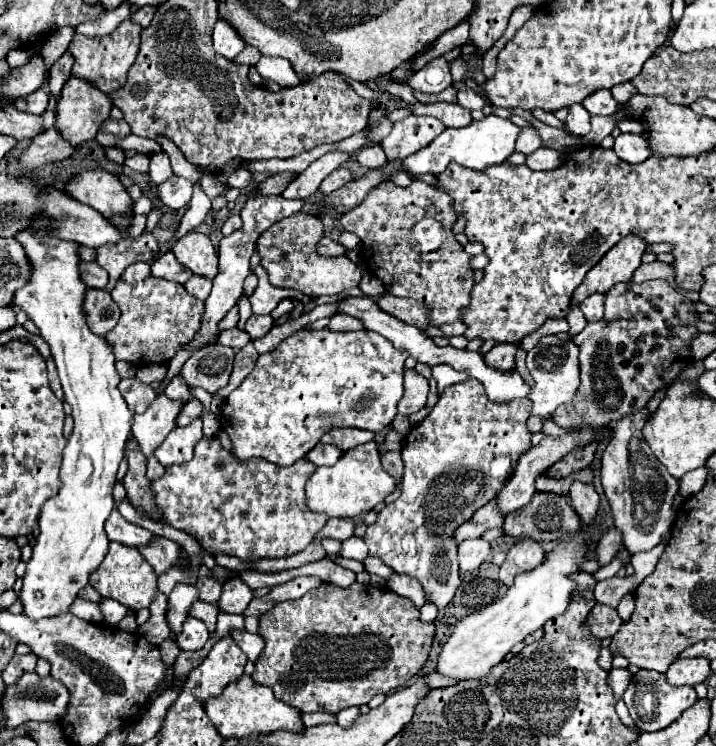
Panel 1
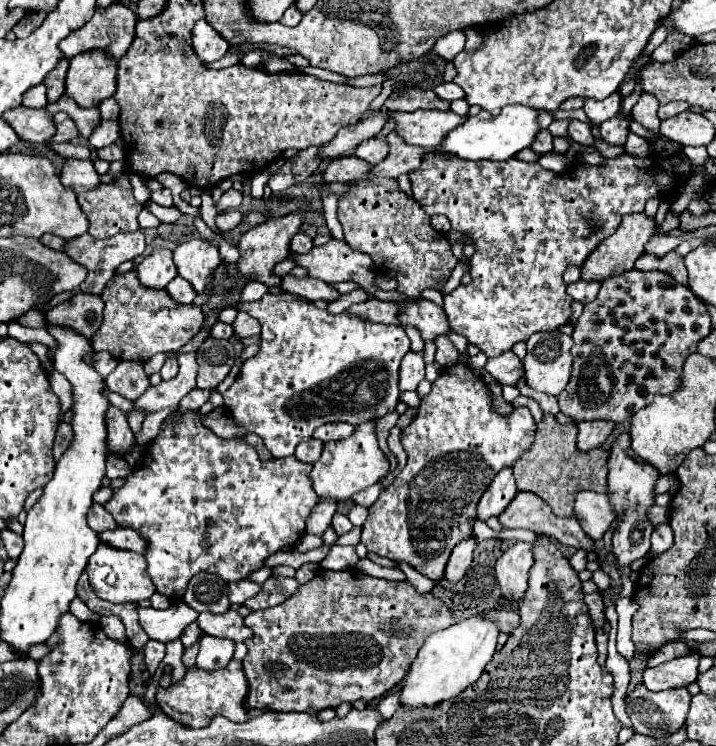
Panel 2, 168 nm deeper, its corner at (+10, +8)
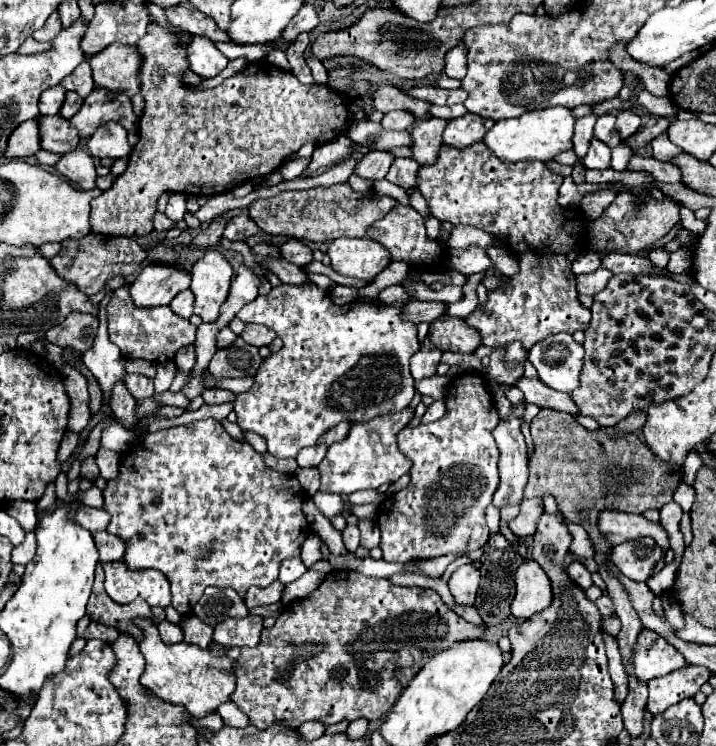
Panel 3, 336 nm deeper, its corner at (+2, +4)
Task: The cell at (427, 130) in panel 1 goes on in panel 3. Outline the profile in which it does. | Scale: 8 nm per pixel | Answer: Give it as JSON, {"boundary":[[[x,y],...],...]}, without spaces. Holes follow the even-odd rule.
{"boundary":[[[464,114],[448,122],[442,138],[444,138],[444,144],[464,148],[464,146],[480,142],[484,134],[486,134],[486,128],[484,128],[482,118],[474,114]]]}

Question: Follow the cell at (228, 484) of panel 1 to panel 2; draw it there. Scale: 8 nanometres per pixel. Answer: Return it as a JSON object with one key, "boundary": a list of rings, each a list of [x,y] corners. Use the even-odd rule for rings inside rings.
{"boundary":[[[182,412],[184,420],[180,424],[170,424],[164,422],[160,428],[160,434],[156,438],[156,442],[150,446],[148,450],[148,464],[142,464],[140,468],[136,468],[128,478],[126,484],[118,490],[114,490],[112,498],[104,504],[104,508],[114,516],[114,520],[122,526],[122,528],[134,528],[138,532],[142,532],[142,536],[148,540],[148,552],[146,552],[146,562],[148,562],[148,574],[156,586],[156,590],[164,596],[168,596],[172,602],[180,602],[186,586],[190,582],[190,578],[194,574],[198,574],[200,570],[218,574],[224,582],[236,582],[236,580],[244,580],[252,570],[262,568],[262,562],[270,556],[276,554],[278,550],[292,550],[294,544],[304,536],[304,528],[306,528],[306,520],[312,514],[314,506],[318,504],[318,496],[314,496],[314,490],[310,488],[310,470],[312,464],[308,462],[300,462],[296,456],[286,456],[280,460],[268,460],[262,462],[256,454],[254,448],[250,448],[248,444],[240,442],[240,440],[224,440],[218,438],[214,432],[210,432],[208,428],[204,428],[200,424],[200,432],[198,432],[198,424],[196,424],[196,416],[200,416],[198,412]]]}

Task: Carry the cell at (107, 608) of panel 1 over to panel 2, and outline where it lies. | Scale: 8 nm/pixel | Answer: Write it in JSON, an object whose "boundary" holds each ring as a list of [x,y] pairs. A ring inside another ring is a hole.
{"boundary":[[[184,602],[172,604],[166,610],[136,608],[136,614],[138,614],[138,622],[146,630],[146,634],[150,638],[156,638],[158,642],[176,640],[182,634],[182,630],[190,622],[196,622],[196,618],[198,618],[198,612],[194,612]]]}

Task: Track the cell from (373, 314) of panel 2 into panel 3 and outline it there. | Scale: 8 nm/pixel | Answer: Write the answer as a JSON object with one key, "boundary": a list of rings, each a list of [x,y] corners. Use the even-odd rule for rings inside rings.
{"boundary":[[[408,302],[404,308],[404,320],[414,324],[420,322],[434,322],[444,316],[446,304],[444,302]]]}

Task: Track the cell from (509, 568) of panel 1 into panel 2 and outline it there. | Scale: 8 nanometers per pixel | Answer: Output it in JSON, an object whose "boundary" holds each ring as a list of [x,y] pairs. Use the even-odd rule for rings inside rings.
{"boundary":[[[516,542],[496,560],[494,572],[504,596],[522,596],[526,592],[532,564],[534,554],[528,542]]]}

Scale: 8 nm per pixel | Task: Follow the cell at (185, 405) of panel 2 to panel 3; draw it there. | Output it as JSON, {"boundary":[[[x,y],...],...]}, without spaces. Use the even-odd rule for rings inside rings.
{"boundary":[[[214,388],[214,390],[204,390],[202,392],[206,404],[226,404],[226,402],[234,402],[236,400],[236,394],[230,392],[230,390],[220,390],[220,388]]]}

